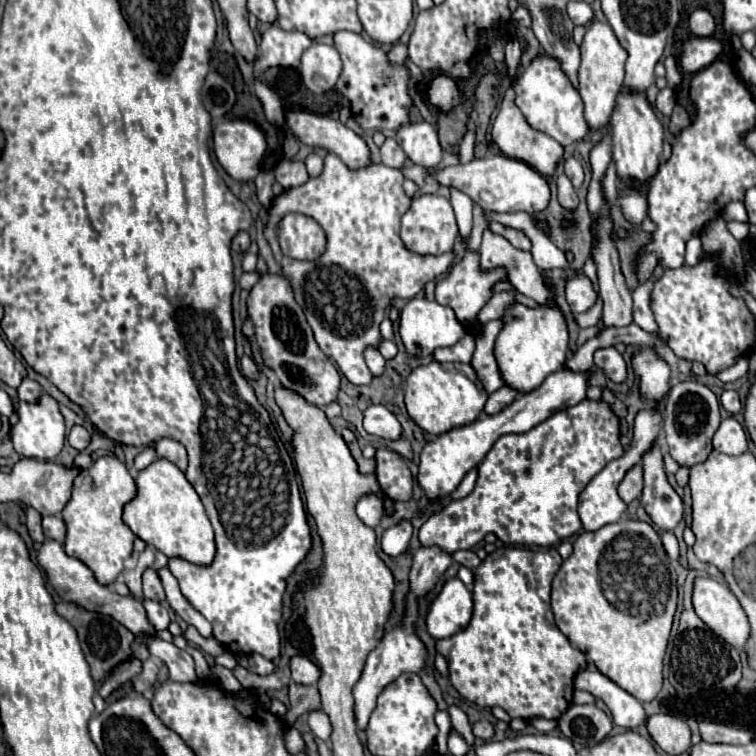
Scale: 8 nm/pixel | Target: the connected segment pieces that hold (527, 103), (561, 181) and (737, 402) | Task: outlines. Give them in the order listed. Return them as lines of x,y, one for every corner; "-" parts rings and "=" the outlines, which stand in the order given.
545,52
537,54
529,62
529,66
513,80
511,88
515,90
515,106
523,112
527,124
533,130
551,136
561,146
579,142
589,132
587,122
583,118
583,100
579,96
579,90
573,86
569,76
563,72
561,62
555,60
553,56
=
561,174
561,176
557,178
557,192
559,192
559,202
561,202
561,206
565,206
565,208
569,208
569,210
575,210
575,208
577,208
579,200
577,200
575,188
571,186
571,180
569,180
565,174
=
725,390
721,396
721,404
729,414
737,414
741,410
741,398
735,390

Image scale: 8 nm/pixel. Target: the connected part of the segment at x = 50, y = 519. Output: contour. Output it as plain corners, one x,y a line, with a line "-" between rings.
45,516
43,518
43,534
45,538
63,542
65,540
65,522
59,516

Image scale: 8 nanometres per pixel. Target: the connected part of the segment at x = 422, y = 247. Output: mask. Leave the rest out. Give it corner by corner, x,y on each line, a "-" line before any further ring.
425,194
413,198
409,210
401,218
401,240
409,252
419,256
439,256
449,252
455,244
457,234
459,230
449,200
437,194

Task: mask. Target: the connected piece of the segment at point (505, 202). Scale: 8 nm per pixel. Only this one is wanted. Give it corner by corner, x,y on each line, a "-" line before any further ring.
489,156
489,158
475,158
469,164
457,164
447,166
441,170
439,180
443,186
455,186
469,194
469,198
479,204
483,210
491,212
527,212
537,214
541,212
549,202
549,184
547,180
527,166
521,160
513,160
507,156

